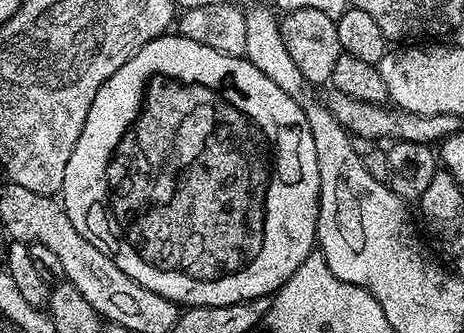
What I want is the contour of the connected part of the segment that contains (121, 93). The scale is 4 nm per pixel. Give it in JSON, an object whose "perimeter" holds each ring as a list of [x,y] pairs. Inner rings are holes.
{"perimeter":[[[169,32],[147,42],[133,58],[126,60],[126,64],[122,64],[122,68],[118,68],[118,72],[114,72],[114,76],[110,76],[110,80],[106,80],[106,84],[102,84],[102,88],[98,88],[98,96],[94,96],[94,104],[90,104],[90,112],[86,112],[86,124],[82,124],[82,136],[78,136],[78,144],[74,144],[74,152],[70,152],[70,160],[66,164],[62,205],[70,216],[70,224],[74,224],[74,228],[78,228],[78,232],[82,232],[82,236],[86,236],[86,240],[90,240],[94,248],[98,248],[98,252],[110,256],[110,260],[114,260],[114,264],[118,264],[118,268],[122,268],[122,272],[130,276],[130,280],[138,280],[142,288],[150,292],[158,292],[158,296],[166,296],[166,300],[176,303],[181,308],[221,306],[222,304],[249,302],[255,298],[266,298],[275,295],[276,291],[282,288],[282,284],[286,284],[286,280],[290,280],[290,276],[298,272],[306,256],[314,253],[314,247],[317,245],[316,225],[320,211],[320,173],[318,172],[318,156],[314,152],[314,136],[310,136],[310,124],[306,124],[303,105],[286,92],[282,92],[282,88],[278,88],[278,84],[274,84],[270,76],[258,72],[256,63],[249,62],[247,57],[235,58],[226,56],[222,52],[214,52],[214,48],[206,48],[206,44],[198,44],[198,40],[190,40],[179,32]]]}

